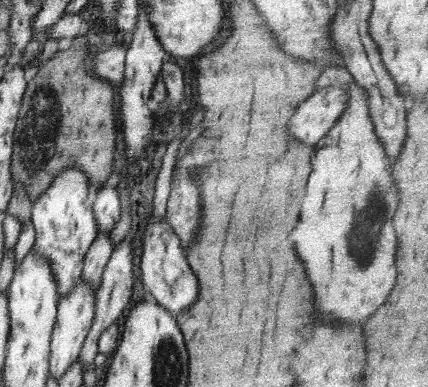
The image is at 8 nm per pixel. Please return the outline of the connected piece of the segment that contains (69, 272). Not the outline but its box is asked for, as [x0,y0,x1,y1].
[31,168,97,302]

